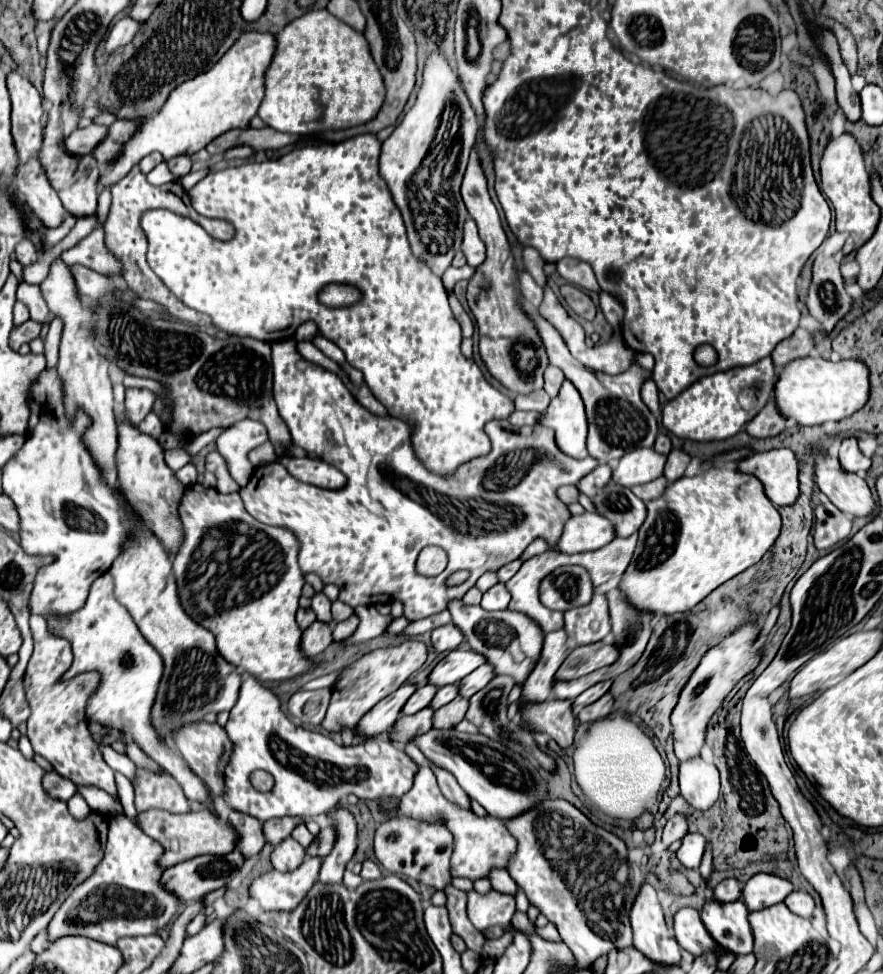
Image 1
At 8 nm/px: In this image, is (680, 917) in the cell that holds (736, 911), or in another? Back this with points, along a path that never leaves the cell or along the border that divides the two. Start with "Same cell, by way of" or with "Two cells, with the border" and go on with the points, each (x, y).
Two cells, with the border (701, 911), (702, 922), (710, 936), (714, 939), (714, 942), (719, 946), (719, 950)

